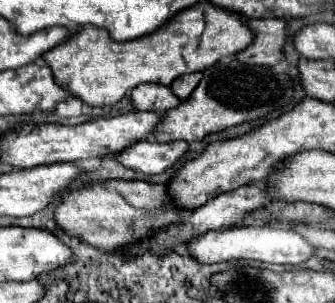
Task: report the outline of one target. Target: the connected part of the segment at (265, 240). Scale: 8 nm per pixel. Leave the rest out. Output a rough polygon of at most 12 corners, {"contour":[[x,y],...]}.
{"contour":[[231,227],[187,243],[201,263],[301,265],[317,247],[291,227]]}

